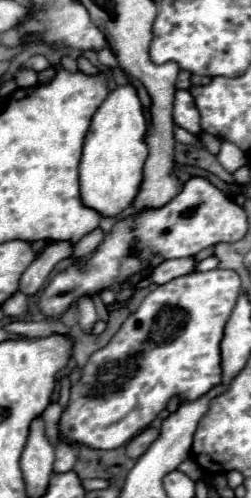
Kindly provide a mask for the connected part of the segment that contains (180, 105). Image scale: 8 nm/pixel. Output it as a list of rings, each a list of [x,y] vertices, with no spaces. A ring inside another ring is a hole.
[[[177,91],[175,93],[175,103],[173,103],[173,121],[177,127],[201,135],[201,125],[199,125],[199,111],[195,107],[195,101],[189,91]]]

